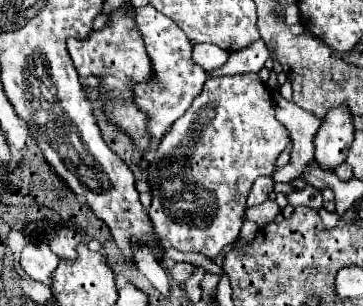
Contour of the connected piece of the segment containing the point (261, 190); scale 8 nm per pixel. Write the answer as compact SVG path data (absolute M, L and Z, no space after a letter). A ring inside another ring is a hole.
M260 176L254 182L254 186L252 186L252 190L250 190L248 198L246 198L246 208L252 208L252 206L258 206L258 204L266 202L268 194L272 190L274 190L274 180L270 176Z

